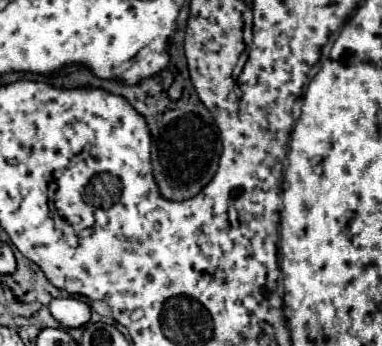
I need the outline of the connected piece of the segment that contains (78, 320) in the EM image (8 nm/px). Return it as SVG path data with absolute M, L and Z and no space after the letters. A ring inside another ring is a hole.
M74 297L52 299L50 301L50 313L66 329L68 327L82 327L90 321L90 307L84 301L74 299Z

